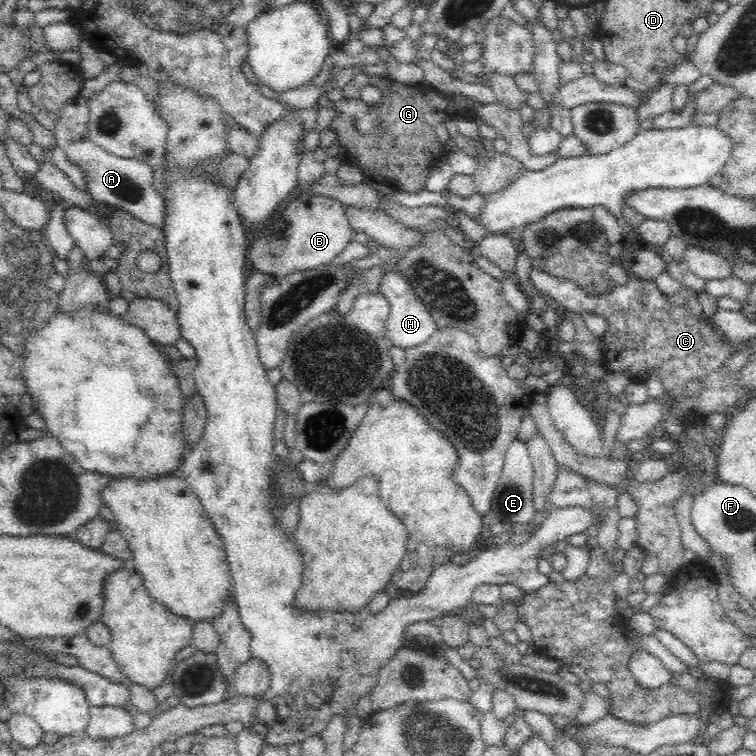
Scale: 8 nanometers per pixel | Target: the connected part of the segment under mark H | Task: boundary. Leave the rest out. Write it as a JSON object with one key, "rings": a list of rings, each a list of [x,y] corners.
{"rings":[[[392,270],[385,273],[378,293],[384,295],[386,301],[390,303],[390,314],[386,328],[388,339],[390,339],[390,343],[394,347],[404,349],[405,351],[418,348],[438,330],[434,317],[420,301],[416,293],[414,293],[414,289],[408,283],[408,279],[402,275],[402,272]]]}

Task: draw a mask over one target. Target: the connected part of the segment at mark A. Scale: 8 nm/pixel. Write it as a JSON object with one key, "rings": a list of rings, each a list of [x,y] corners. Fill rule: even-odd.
{"rings":[[[78,96],[75,101],[68,103],[63,108],[61,117],[52,132],[55,135],[58,154],[67,154],[68,158],[78,164],[85,172],[89,198],[113,204],[134,216],[138,222],[154,226],[164,232],[164,228],[166,228],[166,205],[165,200],[152,188],[152,167],[136,160],[114,156],[96,146],[87,137],[89,119],[87,101],[83,96]]]}

